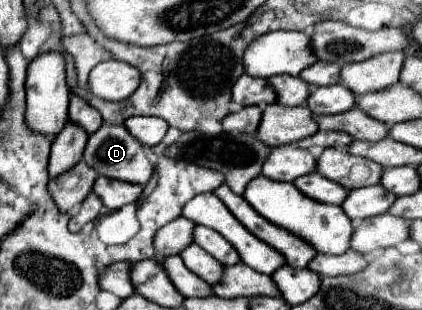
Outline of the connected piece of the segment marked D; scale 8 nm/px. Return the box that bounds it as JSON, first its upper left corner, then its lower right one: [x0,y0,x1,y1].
[84,123,154,185]

